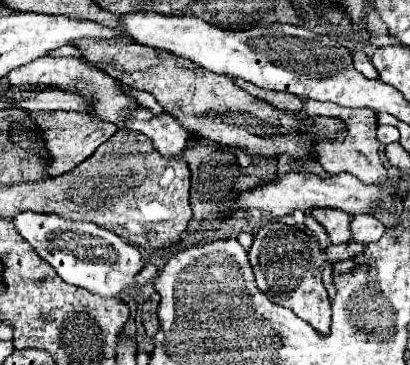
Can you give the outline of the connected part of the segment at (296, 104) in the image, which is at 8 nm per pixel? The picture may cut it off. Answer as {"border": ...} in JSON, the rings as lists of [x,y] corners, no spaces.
{"border":[[[236,79],[236,85],[242,87],[244,91],[248,91],[252,97],[256,99],[262,99],[270,105],[274,105],[276,109],[282,109],[282,111],[288,111],[292,117],[298,115],[302,111],[302,101],[290,93],[278,93],[278,91],[268,91],[268,89],[260,89],[260,87],[254,87],[254,83],[246,83],[242,79]]]}

